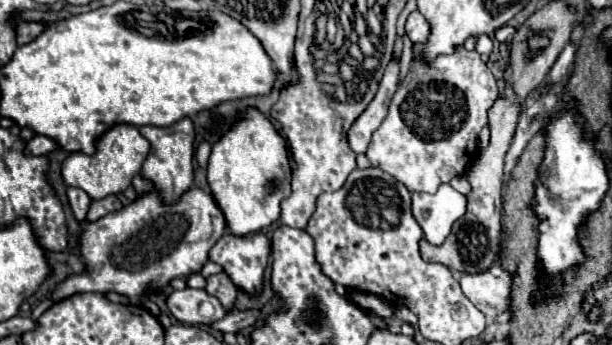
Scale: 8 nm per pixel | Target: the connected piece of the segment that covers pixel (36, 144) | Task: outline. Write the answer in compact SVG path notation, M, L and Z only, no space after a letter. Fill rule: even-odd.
M37 134L27 142L25 152L33 156L41 156L55 150L55 148L57 148L57 144L51 138L45 138L45 136Z

